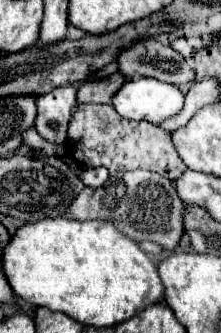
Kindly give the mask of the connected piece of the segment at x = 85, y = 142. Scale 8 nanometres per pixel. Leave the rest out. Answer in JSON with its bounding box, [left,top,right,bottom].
[67,105,187,181]

